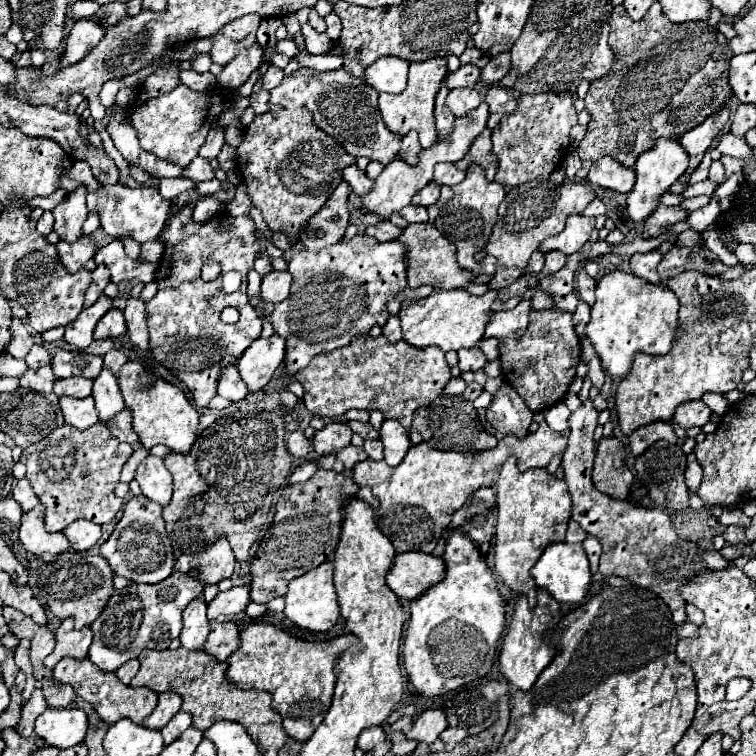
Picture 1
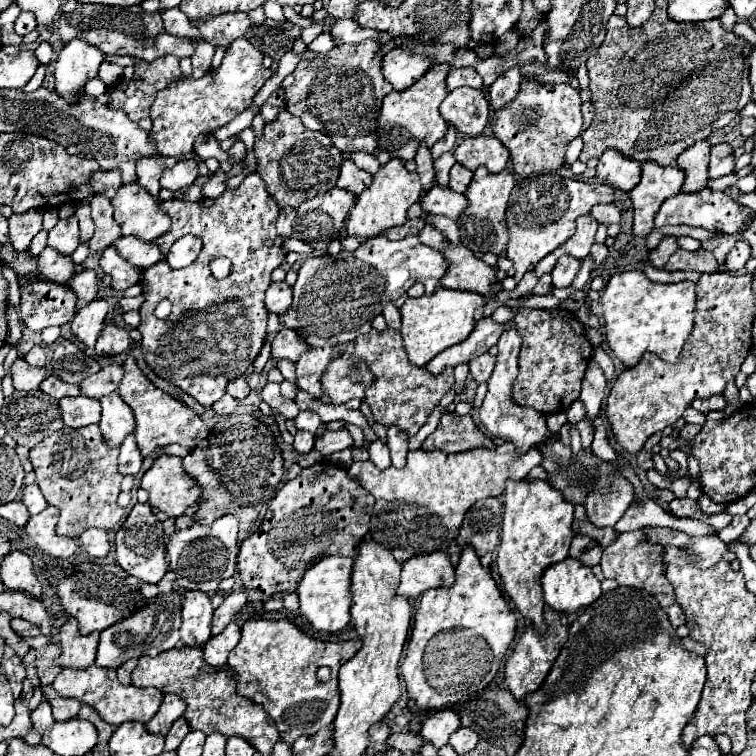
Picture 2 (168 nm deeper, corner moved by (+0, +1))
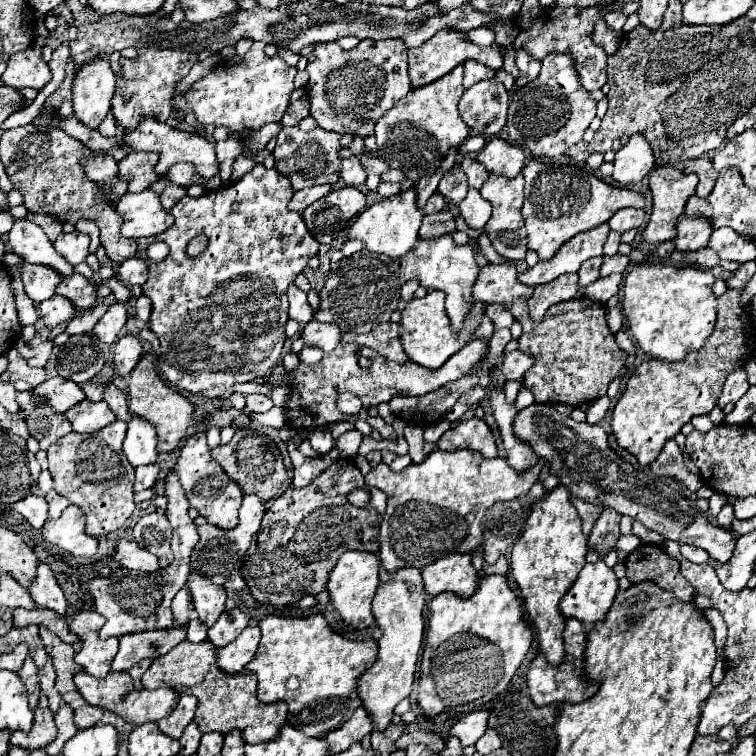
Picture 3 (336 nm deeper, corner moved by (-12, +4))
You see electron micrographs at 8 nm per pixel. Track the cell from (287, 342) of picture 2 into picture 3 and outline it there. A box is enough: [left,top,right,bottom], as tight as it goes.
[302,320,342,352]

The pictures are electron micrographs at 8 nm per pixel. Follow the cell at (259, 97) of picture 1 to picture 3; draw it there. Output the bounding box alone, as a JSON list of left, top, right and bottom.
[282,88,310,126]

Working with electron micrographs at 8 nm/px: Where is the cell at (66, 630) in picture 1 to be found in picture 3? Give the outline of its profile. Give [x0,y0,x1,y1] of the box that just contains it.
[74,636,118,678]

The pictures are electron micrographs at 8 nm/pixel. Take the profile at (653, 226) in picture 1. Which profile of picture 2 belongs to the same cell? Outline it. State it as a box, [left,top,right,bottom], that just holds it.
[654,189,754,233]

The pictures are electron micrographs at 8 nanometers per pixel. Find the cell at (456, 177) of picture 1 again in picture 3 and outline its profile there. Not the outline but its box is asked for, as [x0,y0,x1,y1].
[460,158,490,190]

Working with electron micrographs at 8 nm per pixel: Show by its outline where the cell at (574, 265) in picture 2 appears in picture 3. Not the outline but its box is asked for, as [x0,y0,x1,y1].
[578,256,602,288]

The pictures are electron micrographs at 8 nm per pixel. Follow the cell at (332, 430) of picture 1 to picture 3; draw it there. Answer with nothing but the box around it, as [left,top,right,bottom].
[336,430,362,460]

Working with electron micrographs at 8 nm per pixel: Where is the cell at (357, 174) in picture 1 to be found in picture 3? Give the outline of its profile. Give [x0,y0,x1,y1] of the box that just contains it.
[340,148,366,186]

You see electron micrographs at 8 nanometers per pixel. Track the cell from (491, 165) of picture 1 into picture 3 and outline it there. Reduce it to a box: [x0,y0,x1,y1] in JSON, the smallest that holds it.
[476,138,524,178]

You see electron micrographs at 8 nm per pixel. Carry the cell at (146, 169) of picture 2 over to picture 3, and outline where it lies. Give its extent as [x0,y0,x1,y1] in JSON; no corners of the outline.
[160,182,186,210]

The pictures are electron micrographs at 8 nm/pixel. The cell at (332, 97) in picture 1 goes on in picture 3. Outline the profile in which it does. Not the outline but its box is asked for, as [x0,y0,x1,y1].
[308,40,410,134]

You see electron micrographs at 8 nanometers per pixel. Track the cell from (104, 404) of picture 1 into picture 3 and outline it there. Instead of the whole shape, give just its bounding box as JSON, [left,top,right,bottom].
[124,416,158,466]

